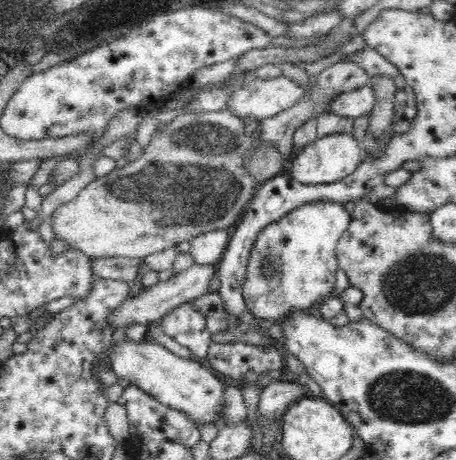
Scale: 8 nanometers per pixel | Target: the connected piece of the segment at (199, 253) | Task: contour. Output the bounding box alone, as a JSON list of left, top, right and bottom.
[189,229,230,265]

